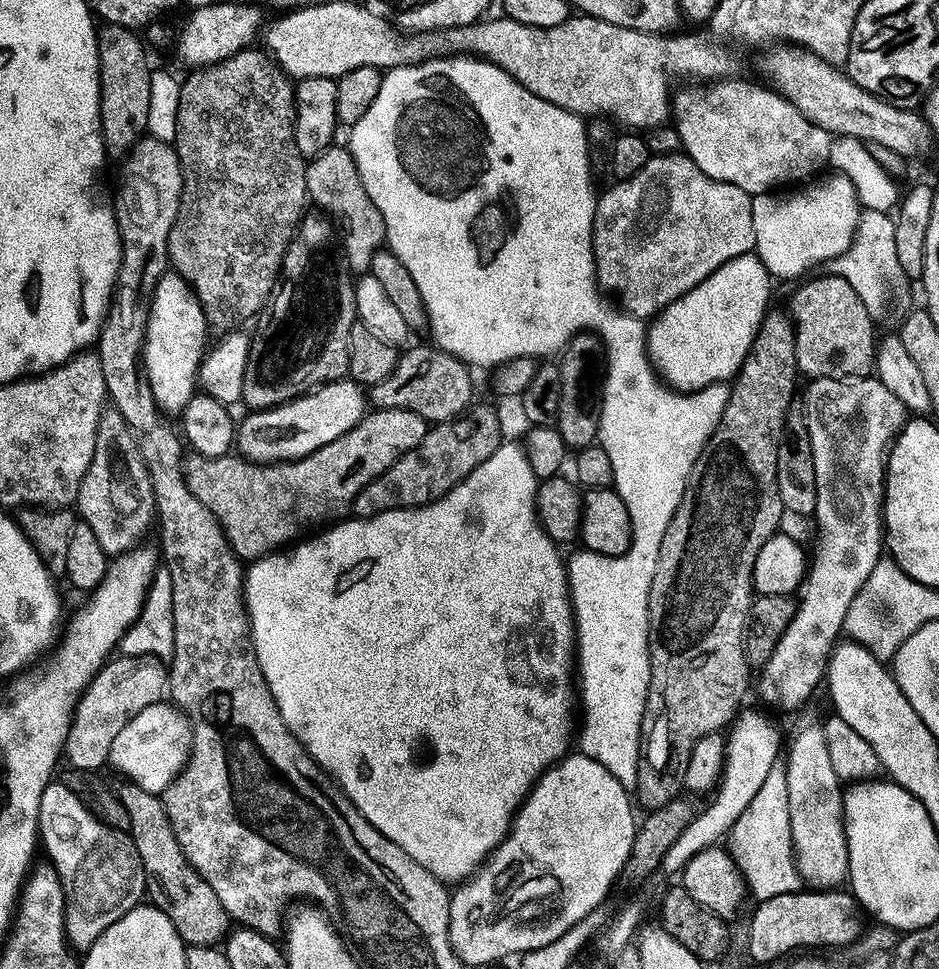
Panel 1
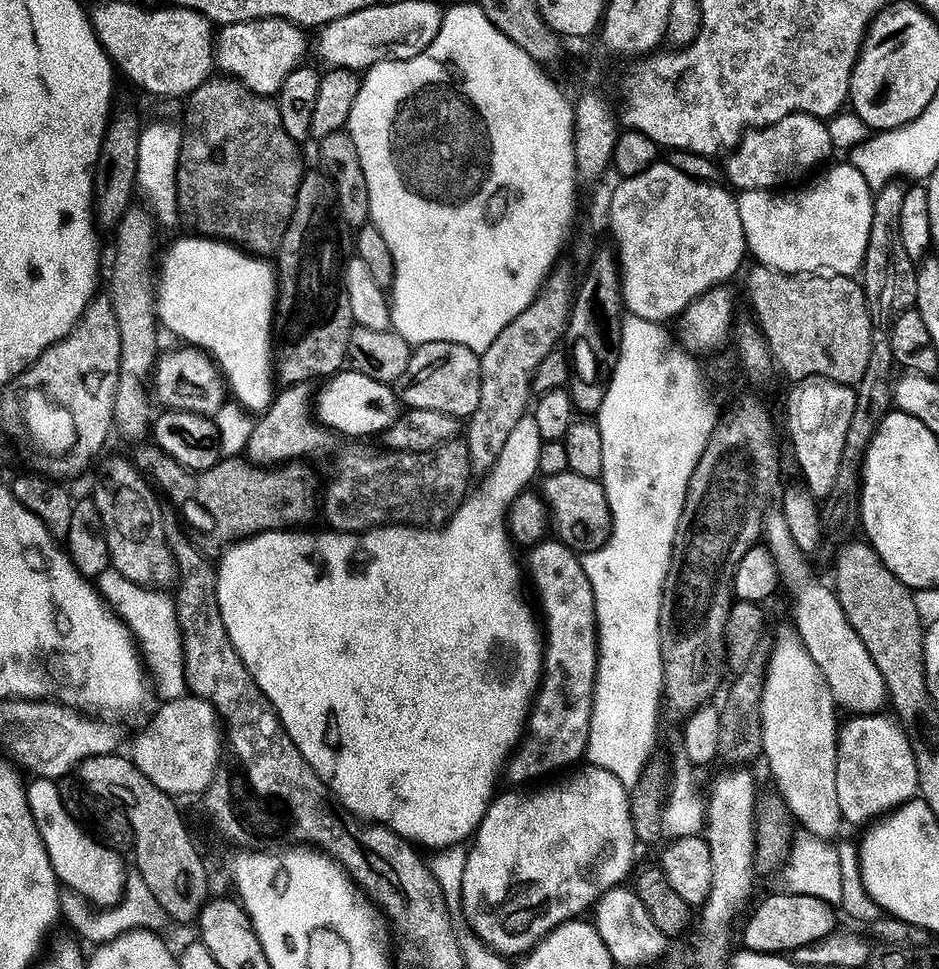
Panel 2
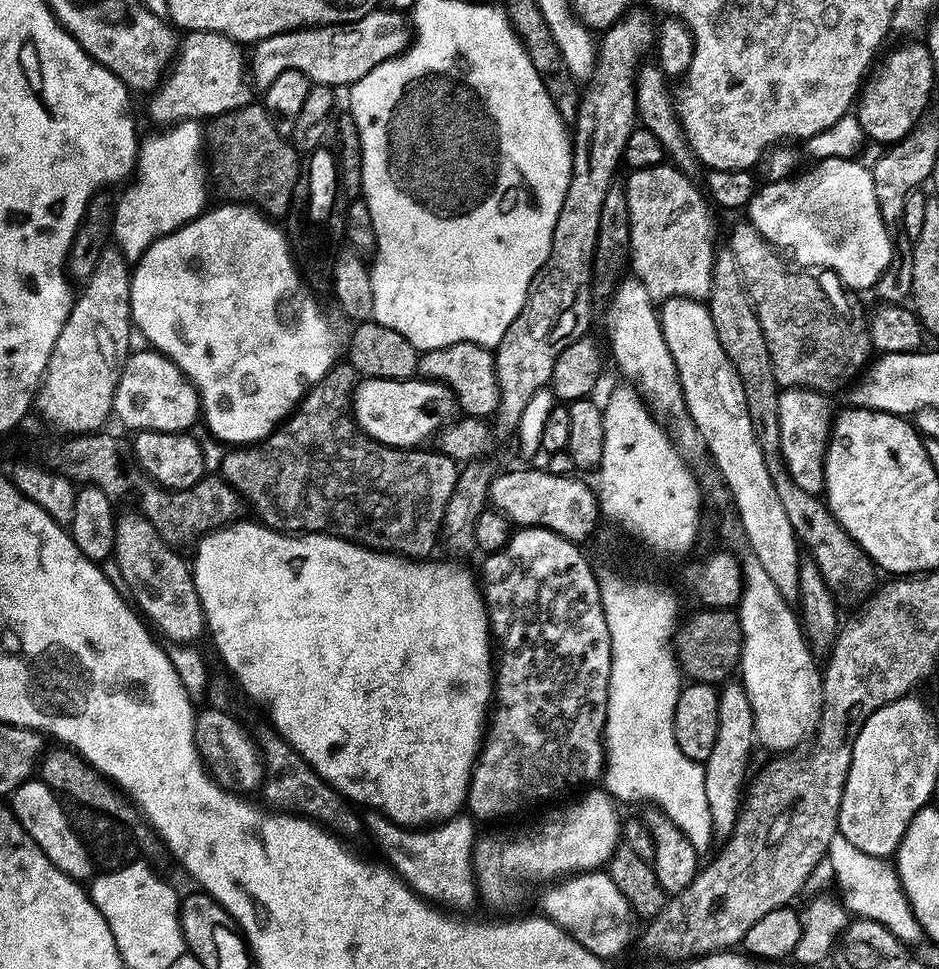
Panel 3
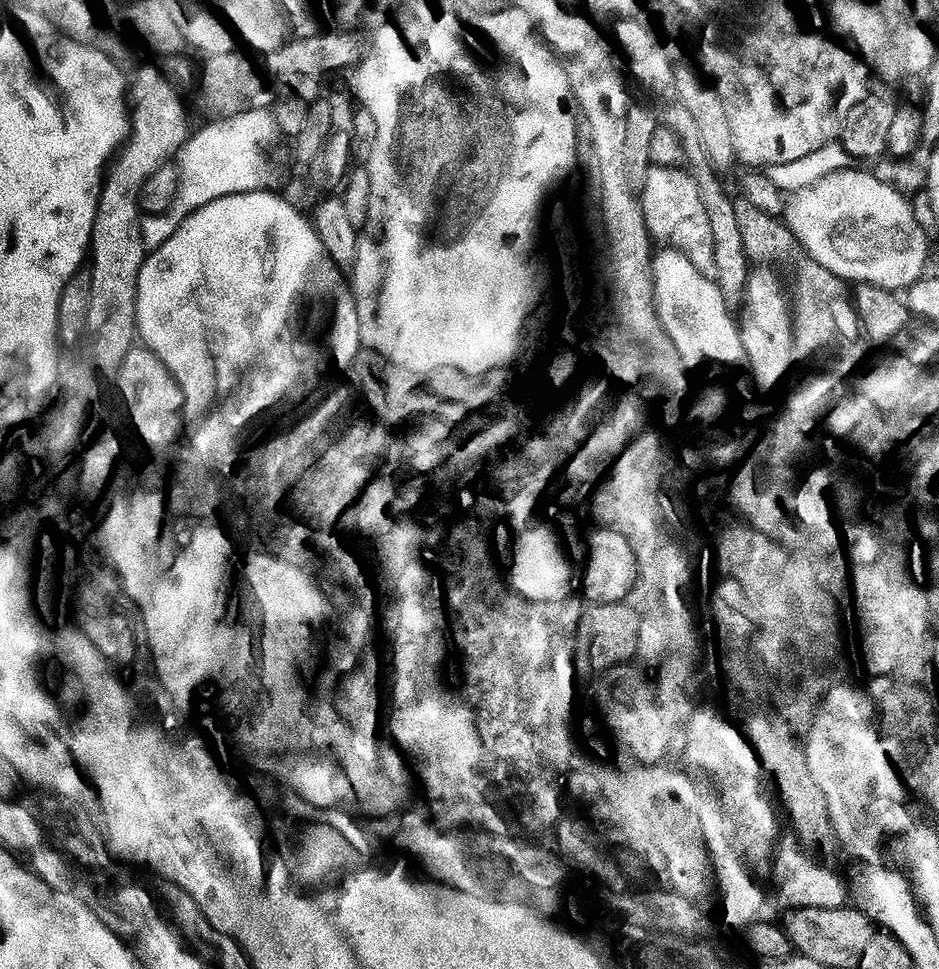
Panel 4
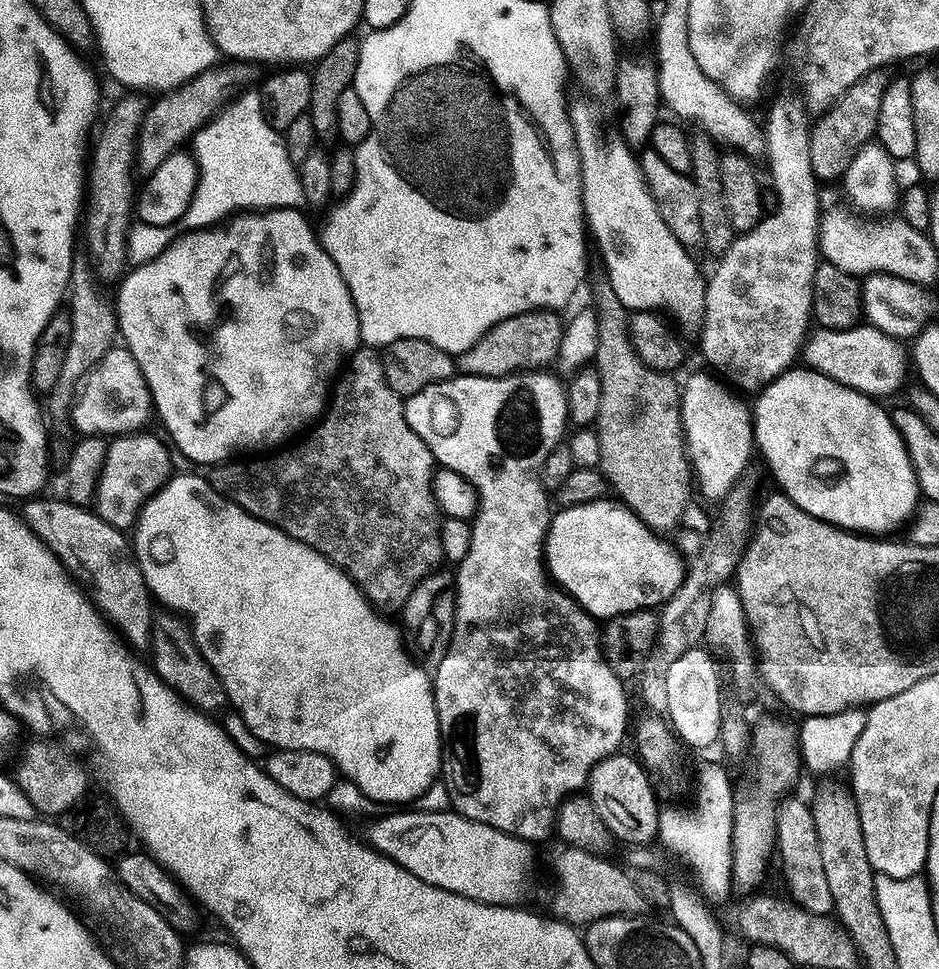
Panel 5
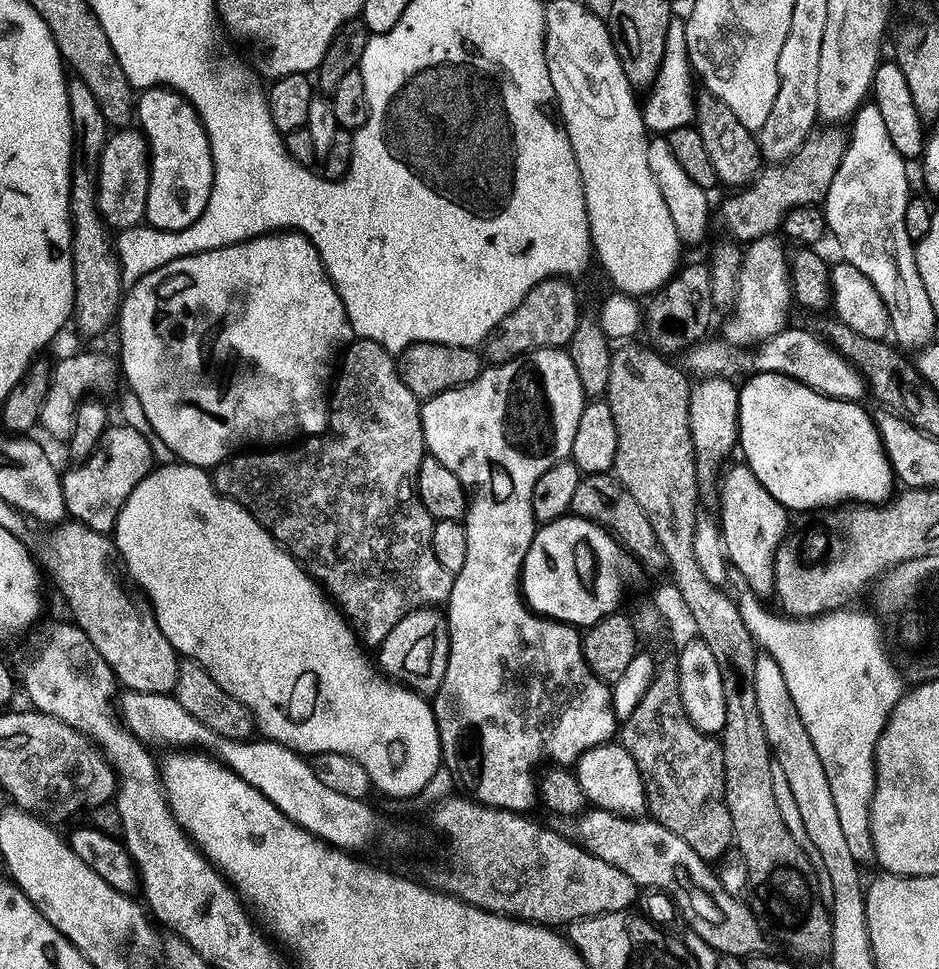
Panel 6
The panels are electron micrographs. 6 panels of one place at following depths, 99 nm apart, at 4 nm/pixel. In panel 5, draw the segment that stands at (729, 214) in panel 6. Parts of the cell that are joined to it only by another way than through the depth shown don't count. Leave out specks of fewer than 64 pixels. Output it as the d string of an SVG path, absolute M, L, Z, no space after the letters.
M877 70L867 72L854 86L850 86L832 107L819 117L817 124L811 125L808 133L808 149L810 150L810 162L812 173L817 181L839 181L844 171L850 166L850 162L858 154L858 150L869 143L876 135L878 126L878 114L881 109L882 96L890 81L887 71Z

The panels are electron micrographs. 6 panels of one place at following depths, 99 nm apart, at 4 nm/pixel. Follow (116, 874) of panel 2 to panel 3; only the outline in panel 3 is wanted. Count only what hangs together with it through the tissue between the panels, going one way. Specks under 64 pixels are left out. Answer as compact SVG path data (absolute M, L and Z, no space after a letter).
M31 778L16 787L11 793L11 800L10 810L15 821L34 838L34 842L38 843L55 868L77 882L91 877L90 872L92 868L94 869L91 853L81 842L79 833L71 825L67 811L64 812L59 802L61 799L51 787L39 778Z

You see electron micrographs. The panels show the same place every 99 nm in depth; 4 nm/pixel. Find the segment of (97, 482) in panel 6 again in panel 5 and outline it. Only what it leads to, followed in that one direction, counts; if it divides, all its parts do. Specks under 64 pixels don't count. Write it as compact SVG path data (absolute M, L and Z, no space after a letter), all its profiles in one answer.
M147 432L117 436L109 441L106 462L96 484L94 510L106 522L121 531L131 529L139 519L145 502L172 474L169 447L165 441Z

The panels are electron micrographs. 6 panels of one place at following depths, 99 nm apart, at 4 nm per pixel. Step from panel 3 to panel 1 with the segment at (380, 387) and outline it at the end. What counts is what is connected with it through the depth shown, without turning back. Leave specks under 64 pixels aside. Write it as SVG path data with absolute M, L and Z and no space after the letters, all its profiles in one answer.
M345 378L315 388L313 392L306 396L299 396L297 400L292 400L289 404L279 404L276 408L249 411L247 413L249 416L242 422L240 420L238 427L235 429L235 451L244 459L252 460L256 464L281 464L287 460L300 460L314 450L334 442L334 438L346 434L346 430L354 427L366 415L364 400L366 404L365 389L355 380Z

